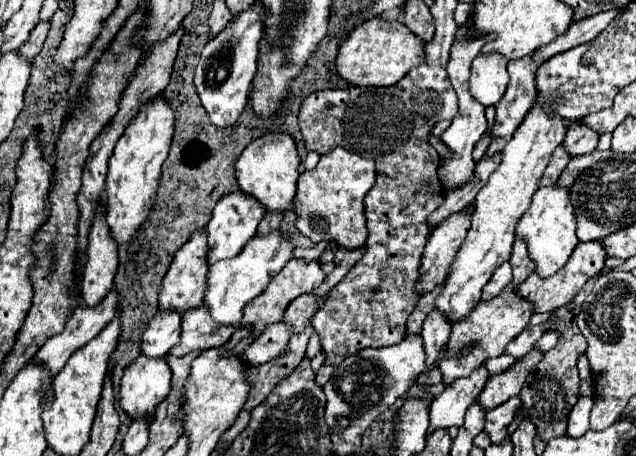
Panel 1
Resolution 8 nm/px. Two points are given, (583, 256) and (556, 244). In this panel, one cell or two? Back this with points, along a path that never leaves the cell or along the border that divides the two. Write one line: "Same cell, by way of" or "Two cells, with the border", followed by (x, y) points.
Two cells, with the border (535, 271), (543, 279), (547, 279), (557, 271), (561, 271), (568, 263), (570, 256), (573, 255), (574, 248), (577, 248), (579, 242)

